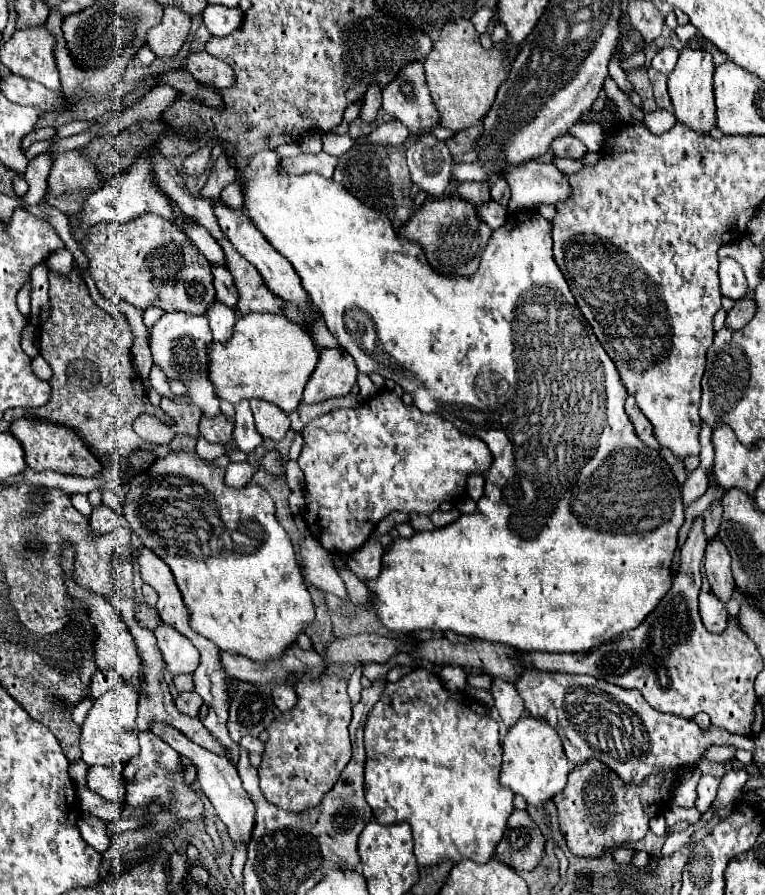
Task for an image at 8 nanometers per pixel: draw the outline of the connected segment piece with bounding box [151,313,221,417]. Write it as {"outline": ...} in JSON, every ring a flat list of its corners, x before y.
{"outline":[[165,313,153,327,151,327,151,355,153,363,161,367,167,379,179,379,187,383,187,395,191,403,199,405,199,409,213,417,219,415,219,399,215,399,215,391,211,381,207,381,207,347,211,347,211,329,207,317,191,315,191,313]]}

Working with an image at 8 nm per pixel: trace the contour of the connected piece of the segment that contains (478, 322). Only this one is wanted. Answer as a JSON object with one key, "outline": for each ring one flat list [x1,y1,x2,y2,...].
{"outline":[[259,151,259,155,255,155,251,159,251,163,247,165,247,169,243,171,247,183,245,183,245,189,243,189,243,195,245,195,245,209,247,209,247,215,251,217,251,221,255,223,255,227,265,235,265,239,293,265,293,269,297,271,297,275,301,277,301,285,303,289,307,291,311,303,321,311,321,317,323,317,323,323,327,325,329,333,339,341,339,347,345,349,353,359,355,359,355,365,357,365,357,371,359,373,365,373,365,375,381,375,383,379,393,379,395,383,399,383,403,387,403,391,407,391,411,397,413,397,413,405,417,405,423,413,439,413,443,419,449,419,455,427,459,427,465,435,475,435,479,439,483,439,483,443,487,443,491,455,493,455,493,463,489,467,489,471,483,473,483,479,485,479,485,493,483,497,477,501,477,509,475,513,471,515,461,515,455,523,447,525,447,527,441,527,441,529,435,529,435,531,417,531,411,539,395,539,393,545,389,549,385,549,385,555,383,555,383,569,381,569,381,575,379,579,375,581,365,581,365,585,369,587,371,591,371,607,375,609,379,621,389,629,389,631,395,631,395,633,411,633,411,631,417,631,417,629,431,629,431,631,447,631,447,629,453,629,455,633,461,633,461,635,471,635,475,639,487,639,487,641,495,641,495,643,503,643,503,645,509,645,509,647,515,647,519,651,563,651,563,653,581,653,581,651,589,651,591,647,599,645,599,643,605,643,607,639,613,639,615,635,621,635,623,631,631,631,635,629,657,605,659,601,663,599,663,595,671,589,671,563,673,563,673,555,675,555,675,549,677,549,677,539,679,539,679,529,681,525,685,523,685,509,683,509,683,501,681,501,681,487,671,471,671,467,667,465,667,461,659,455,659,451,651,451,651,447,647,447,637,435,635,435,635,429,631,425,631,421,627,419,627,413,623,409,625,405,625,399,627,399,627,389,623,387,621,379,619,379,619,371,617,367,611,363,611,357,605,353,603,345,597,341,595,333,591,331,591,325,583,319,583,313,579,311,571,291,569,291,569,285,563,277,563,273,559,271,559,267,555,267,555,259,553,259,553,239,551,239,551,223,547,219,543,219,539,213,527,213,527,211,513,211,509,213,505,225,495,229,491,239,489,239,489,245,481,257,481,265,479,269,469,275,469,277,459,277,459,275,439,275,435,273,429,263,427,263,427,257,423,253,423,247,417,245,415,241,407,241,403,237,397,235,395,227,391,221,387,221,387,215,367,207,365,203,361,203,359,199,355,199,341,183,335,183,333,179,325,179,317,173,305,173,305,175,277,175,277,165,279,165,279,155,275,151]]}

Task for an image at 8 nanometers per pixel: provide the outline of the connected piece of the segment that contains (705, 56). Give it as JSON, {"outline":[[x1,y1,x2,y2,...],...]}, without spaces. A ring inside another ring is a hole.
{"outline":[[685,45,679,51,679,59,675,69,669,73,669,95,675,107,675,117,679,123,685,123,687,127,699,131,699,133,709,133,709,129,715,127,715,97,713,97,713,57,709,51]]}

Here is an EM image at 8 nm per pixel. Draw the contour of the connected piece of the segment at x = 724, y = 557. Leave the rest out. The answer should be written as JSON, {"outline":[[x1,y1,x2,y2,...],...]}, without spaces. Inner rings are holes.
{"outline":[[715,535,715,539,707,541,705,547,705,573,707,579,711,583,711,591,723,601,727,603,727,599,733,595,735,583,733,583,733,575,731,575,731,557,727,547,723,547,723,541,719,539,719,535]]}

